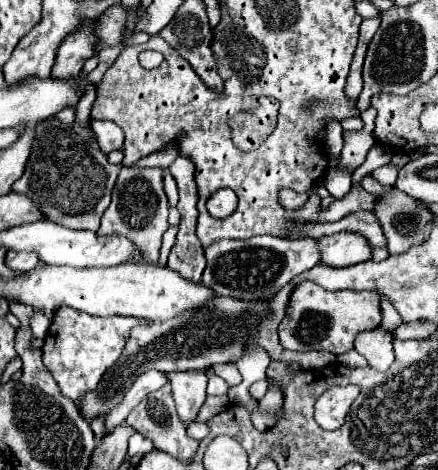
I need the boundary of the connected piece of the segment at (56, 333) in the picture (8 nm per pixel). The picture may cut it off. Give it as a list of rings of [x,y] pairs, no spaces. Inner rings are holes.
[[[61,307],[57,311],[49,333],[45,337],[43,345],[43,363],[51,371],[53,379],[57,381],[59,391],[69,397],[77,407],[81,399],[97,389],[97,383],[101,381],[103,373],[119,359],[125,339],[133,325],[139,321],[133,317],[109,317],[109,319],[95,319],[87,313],[81,313],[77,309]]]

